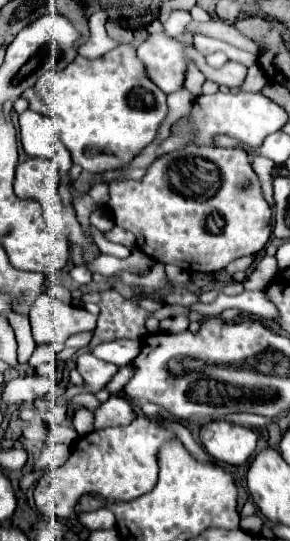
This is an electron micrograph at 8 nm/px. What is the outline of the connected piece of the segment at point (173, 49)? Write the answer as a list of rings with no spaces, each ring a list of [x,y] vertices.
[[[158,19],[150,24],[150,37],[138,46],[138,58],[146,64],[150,80],[166,94],[184,86],[188,70],[188,44],[164,34]]]

